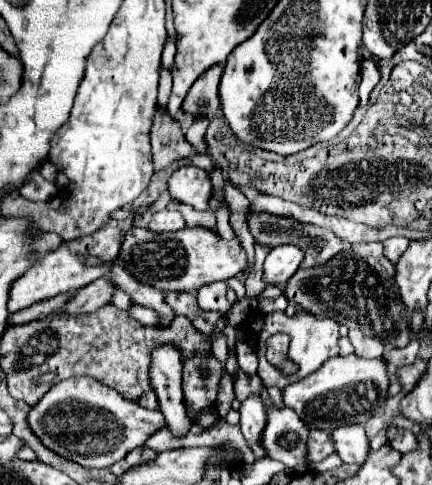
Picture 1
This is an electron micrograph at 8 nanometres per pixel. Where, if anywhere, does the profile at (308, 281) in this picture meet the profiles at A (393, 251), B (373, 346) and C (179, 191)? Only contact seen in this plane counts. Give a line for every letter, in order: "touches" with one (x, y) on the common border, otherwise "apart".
A: touches (385, 254)
B: touches (369, 335)
C: apart

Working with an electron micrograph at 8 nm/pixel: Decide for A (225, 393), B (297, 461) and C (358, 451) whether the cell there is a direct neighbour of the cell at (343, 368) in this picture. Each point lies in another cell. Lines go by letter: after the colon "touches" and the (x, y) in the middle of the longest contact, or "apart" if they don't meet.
A: apart
B: touches (298, 415)
C: touches (346, 425)

